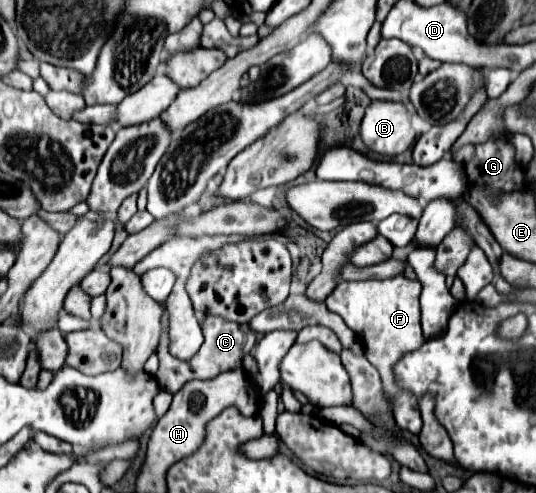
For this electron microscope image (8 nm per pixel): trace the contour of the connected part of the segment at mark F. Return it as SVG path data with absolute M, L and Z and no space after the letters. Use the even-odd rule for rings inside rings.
M399 274L389 280L339 282L325 300L328 309L341 316L345 320L345 324L353 332L359 334L357 338L361 340L361 344L365 348L365 358L379 370L383 390L393 400L395 422L399 424L401 430L407 430L411 434L417 434L421 428L419 404L417 404L415 396L411 396L407 392L399 392L399 388L395 388L391 368L403 354L419 348L425 342L423 332L421 332L419 296L421 296L419 280L407 280L405 276ZM377 312L379 312L379 320L371 320L371 318L377 318Z

